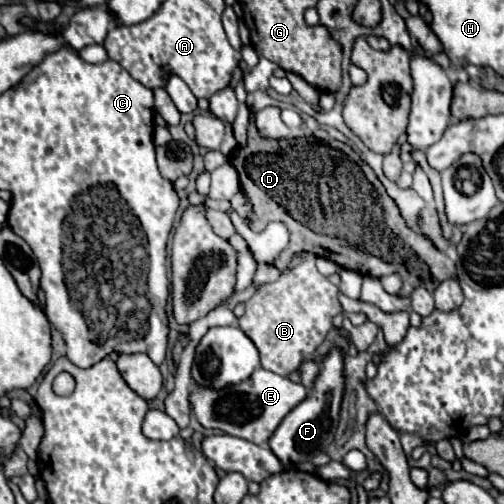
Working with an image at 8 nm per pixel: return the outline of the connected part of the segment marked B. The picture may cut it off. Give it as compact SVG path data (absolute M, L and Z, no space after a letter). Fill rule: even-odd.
M307 254L307 258L301 264L297 264L295 268L291 268L289 272L283 272L275 282L257 288L253 298L249 298L245 302L245 314L243 314L243 318L239 318L239 326L257 346L257 350L261 354L261 366L265 370L271 370L271 372L281 374L281 376L289 376L293 370L297 370L297 366L307 356L311 356L315 352L315 348L323 342L325 334L331 330L333 318L343 312L341 304L337 300L337 292L339 292L337 286L333 286L317 270L315 256L311 256L311 254Z

